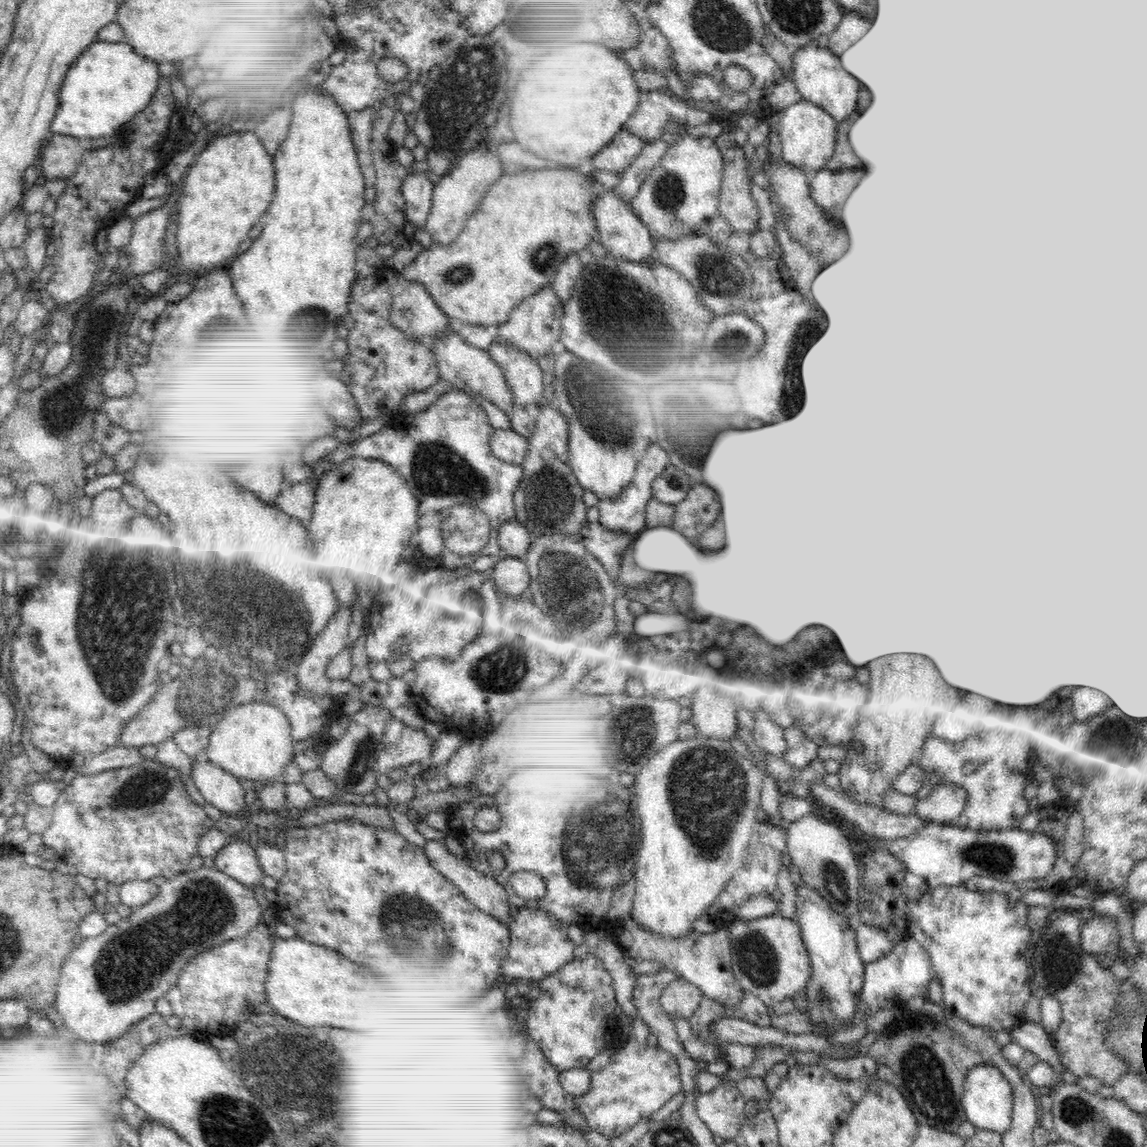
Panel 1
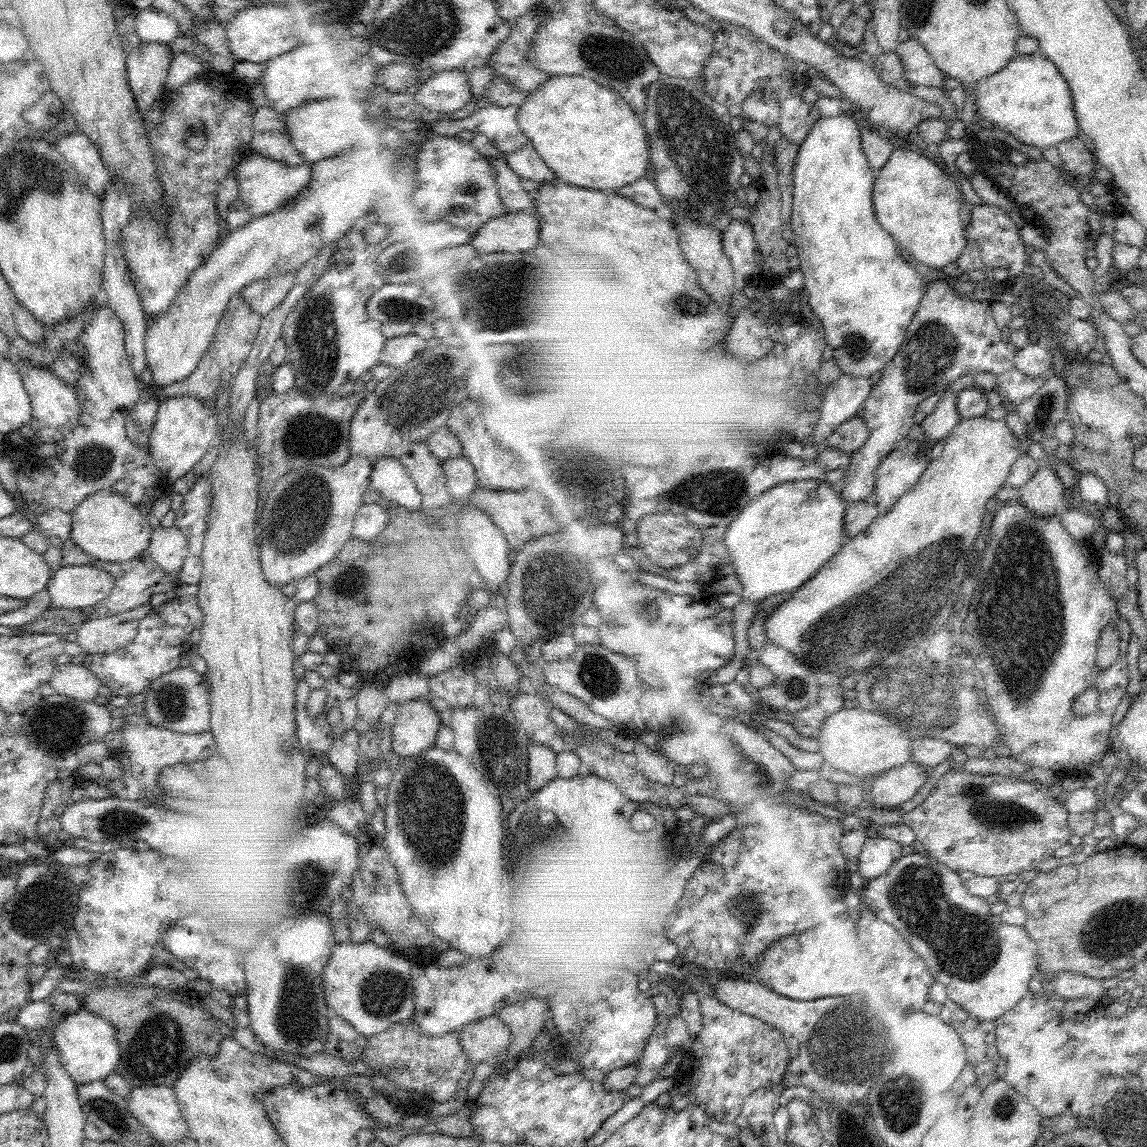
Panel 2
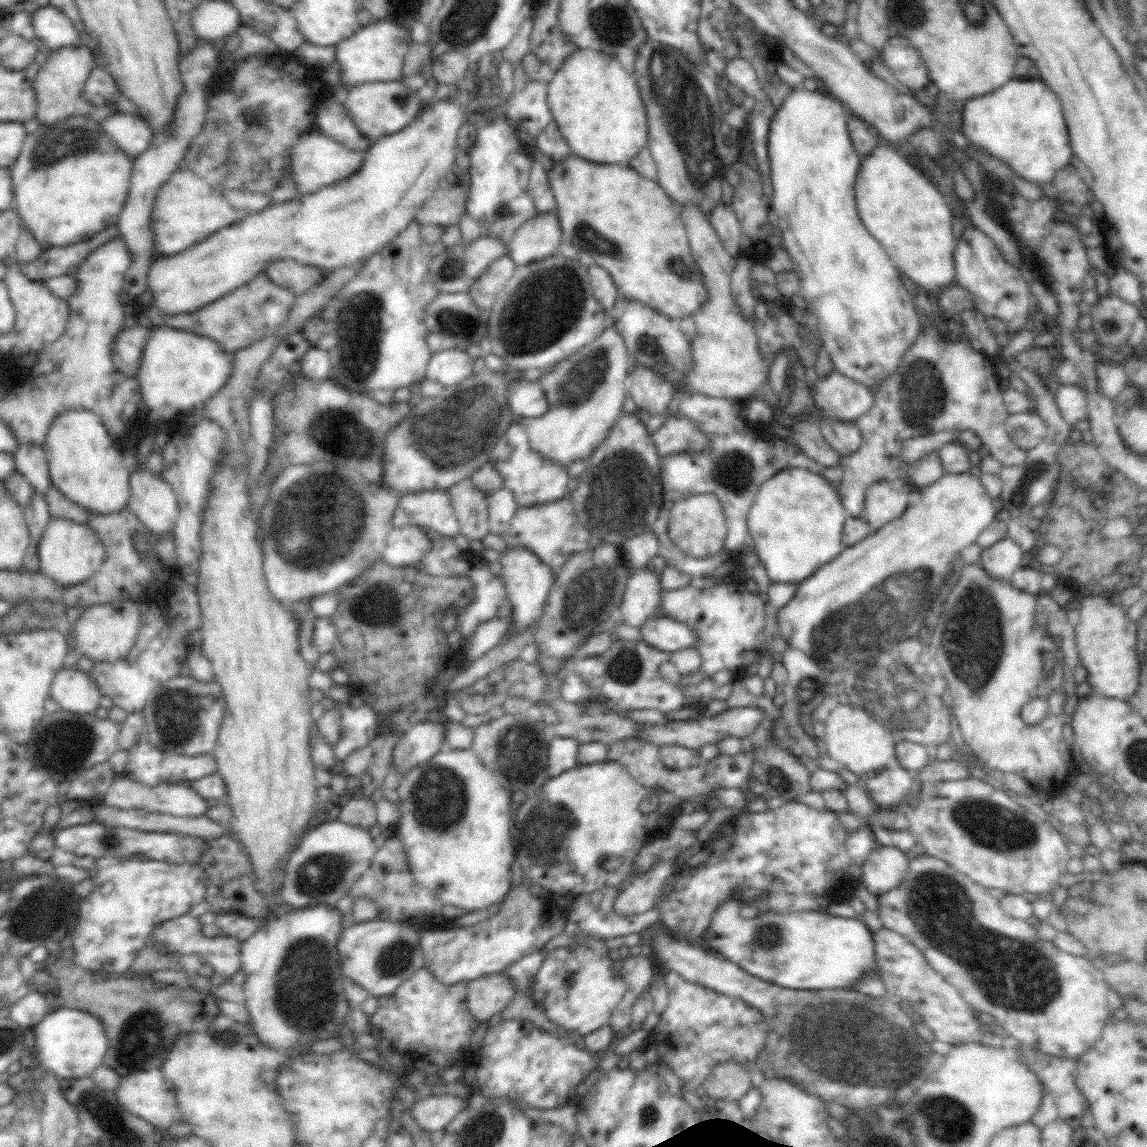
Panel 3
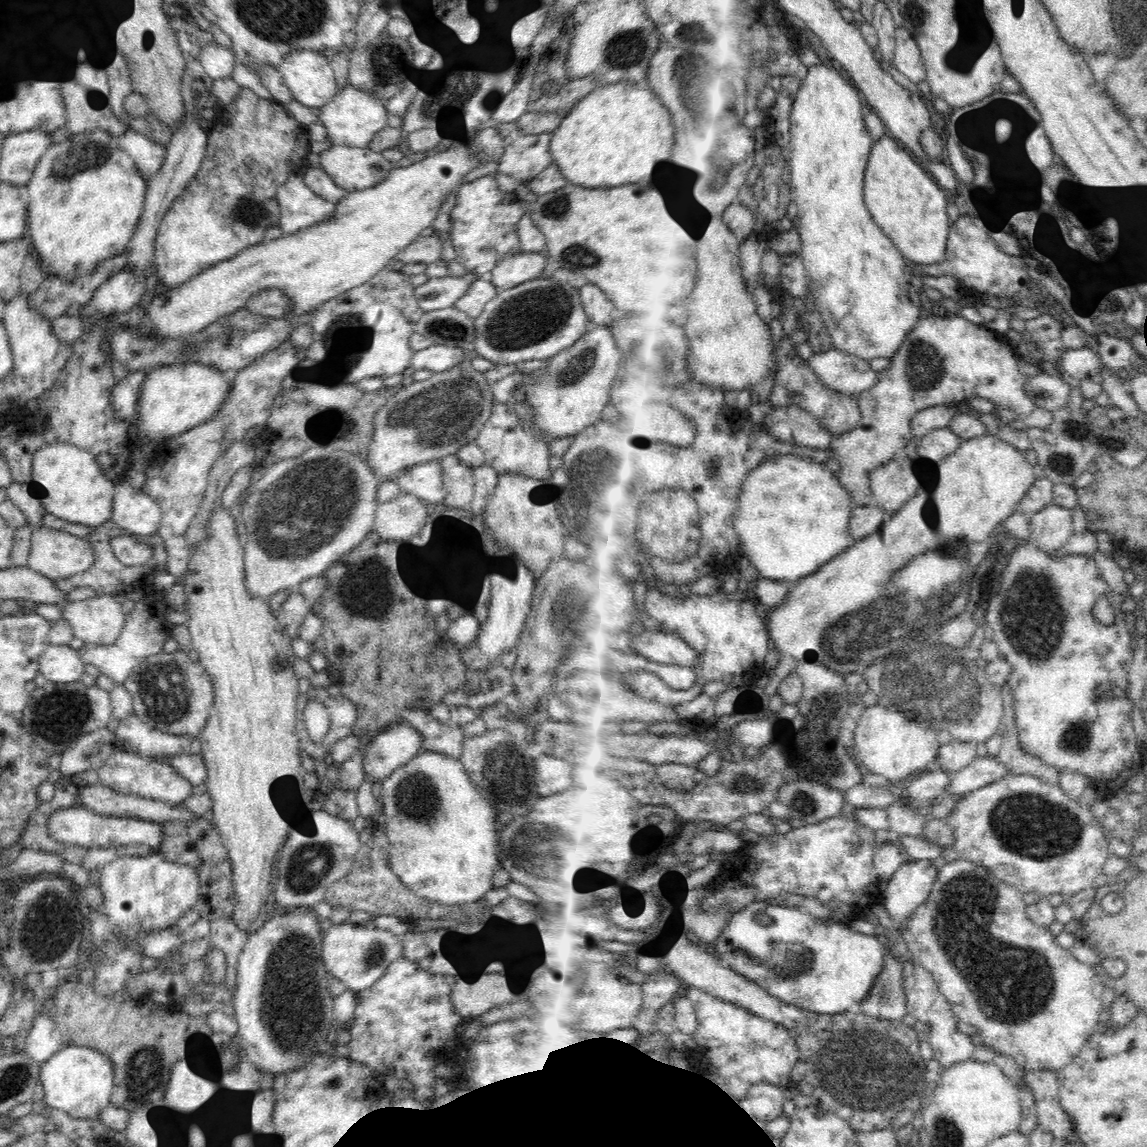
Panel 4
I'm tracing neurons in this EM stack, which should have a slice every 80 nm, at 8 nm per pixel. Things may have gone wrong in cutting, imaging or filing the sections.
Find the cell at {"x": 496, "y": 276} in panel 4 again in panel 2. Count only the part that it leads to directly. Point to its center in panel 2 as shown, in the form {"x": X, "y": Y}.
{"x": 516, "y": 232}

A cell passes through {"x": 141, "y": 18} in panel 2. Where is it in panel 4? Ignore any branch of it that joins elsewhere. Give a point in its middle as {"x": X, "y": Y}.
{"x": 217, "y": 60}

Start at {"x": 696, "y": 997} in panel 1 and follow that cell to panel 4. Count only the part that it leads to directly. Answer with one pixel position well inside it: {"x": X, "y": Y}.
{"x": 476, "y": 994}

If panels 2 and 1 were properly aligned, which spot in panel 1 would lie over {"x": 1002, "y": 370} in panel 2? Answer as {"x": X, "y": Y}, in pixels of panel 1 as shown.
{"x": 146, "y": 390}

